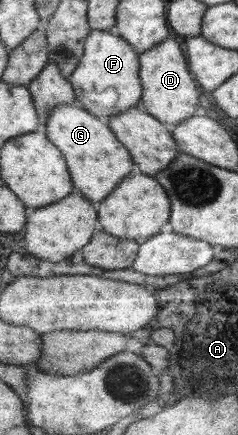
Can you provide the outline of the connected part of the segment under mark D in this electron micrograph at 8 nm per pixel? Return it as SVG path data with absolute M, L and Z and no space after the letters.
M167 39L141 56L141 77L144 81L142 105L172 128L195 116L201 105L199 85L189 69L189 63L186 51L177 39Z

